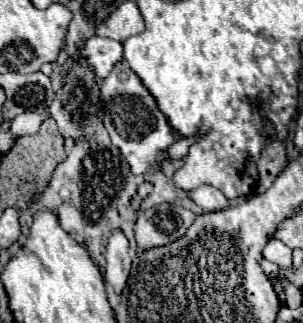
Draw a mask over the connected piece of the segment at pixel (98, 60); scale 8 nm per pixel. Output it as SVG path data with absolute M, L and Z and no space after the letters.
M93 35L75 51L75 57L67 57L65 63L61 65L59 71L61 85L67 83L67 75L77 65L77 61L87 61L87 65L95 73L95 79L101 81L111 73L113 65L119 63L121 59L123 59L123 45L119 41Z

